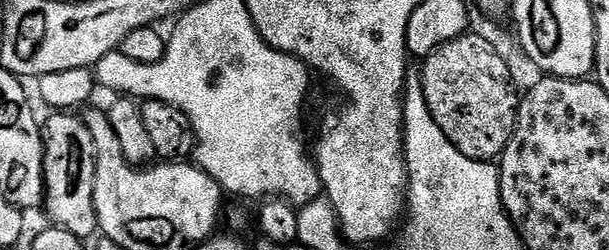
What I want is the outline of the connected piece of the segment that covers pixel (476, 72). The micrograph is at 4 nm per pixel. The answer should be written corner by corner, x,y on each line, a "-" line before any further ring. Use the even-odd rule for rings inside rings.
466,32
464,37
457,37
430,53
419,72
427,107
431,107
431,115
443,135
463,155
492,162
500,158
513,134
519,93
513,90
513,77
500,51
487,38
473,32

